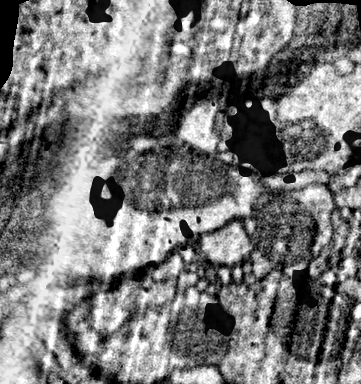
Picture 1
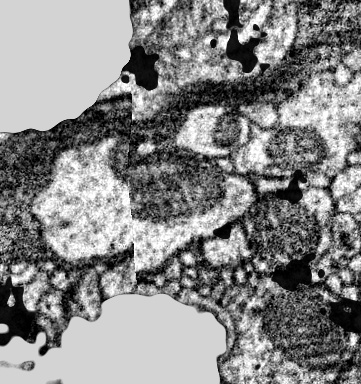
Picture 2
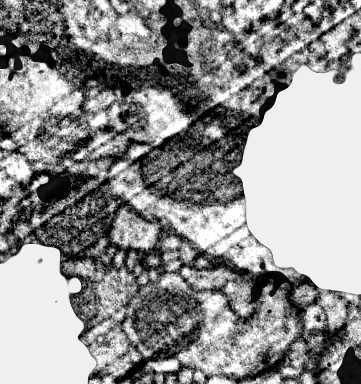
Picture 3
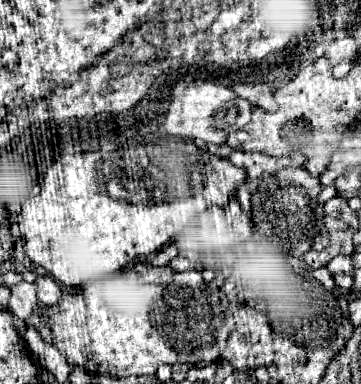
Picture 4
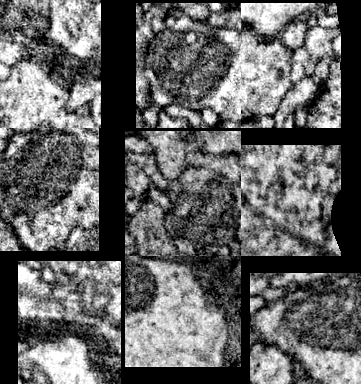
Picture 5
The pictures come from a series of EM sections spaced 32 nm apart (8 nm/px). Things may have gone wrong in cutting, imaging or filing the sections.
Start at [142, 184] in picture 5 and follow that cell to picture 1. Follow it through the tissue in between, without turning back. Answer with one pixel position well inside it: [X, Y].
[352, 197]

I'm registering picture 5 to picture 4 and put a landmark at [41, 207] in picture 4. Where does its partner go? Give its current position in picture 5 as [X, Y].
[203, 317]

